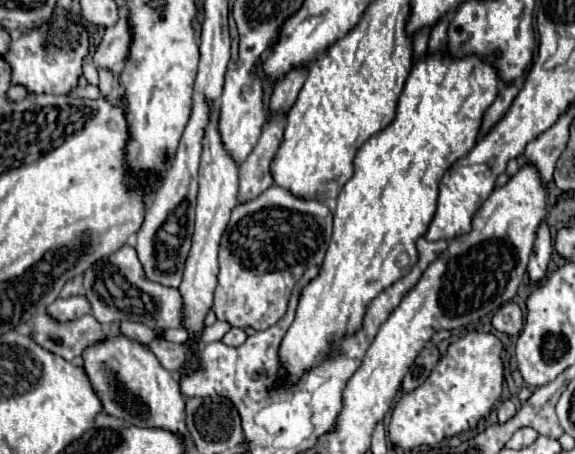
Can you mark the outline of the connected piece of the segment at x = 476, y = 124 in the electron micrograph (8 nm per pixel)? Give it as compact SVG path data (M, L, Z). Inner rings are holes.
M442 52L438 56L424 56L412 68L400 94L394 122L360 146L354 158L354 174L344 184L338 196L332 240L320 264L320 272L314 280L308 282L308 286L304 286L298 300L296 318L278 348L278 360L284 370L284 388L294 386L306 370L332 358L334 344L342 336L360 330L368 304L384 288L408 274L408 270L412 270L412 266L418 262L416 240L426 234L430 220L436 212L438 184L444 176L444 170L448 170L452 162L464 158L464 154L468 154L468 150L472 150L472 146L476 144L482 116L486 108L494 102L498 86L500 80L496 70L490 66L490 60L482 60L476 56L448 58L448 54Z

